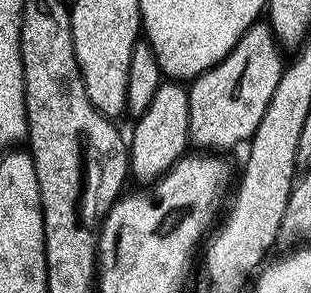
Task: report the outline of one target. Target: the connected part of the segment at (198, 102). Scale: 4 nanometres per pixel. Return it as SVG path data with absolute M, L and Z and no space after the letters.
M256 21L237 41L237 45L217 65L203 71L190 80L189 143L192 148L206 149L211 153L227 153L238 143L246 144L255 134L269 101L273 101L273 89L281 81L285 66L284 52L275 40L271 24Z

